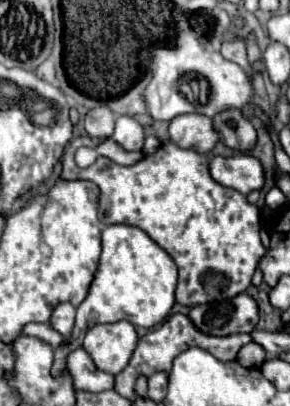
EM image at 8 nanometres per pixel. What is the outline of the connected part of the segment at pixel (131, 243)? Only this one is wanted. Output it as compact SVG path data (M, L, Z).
M125 224L105 226L103 232L103 254L95 274L95 280L89 288L87 298L77 308L77 318L73 332L67 340L53 350L53 368L51 376L61 376L67 366L67 356L83 342L85 332L99 322L117 322L127 320L139 328L151 328L163 322L173 304L175 304L175 286L177 286L177 266L171 256L157 246L143 230Z

